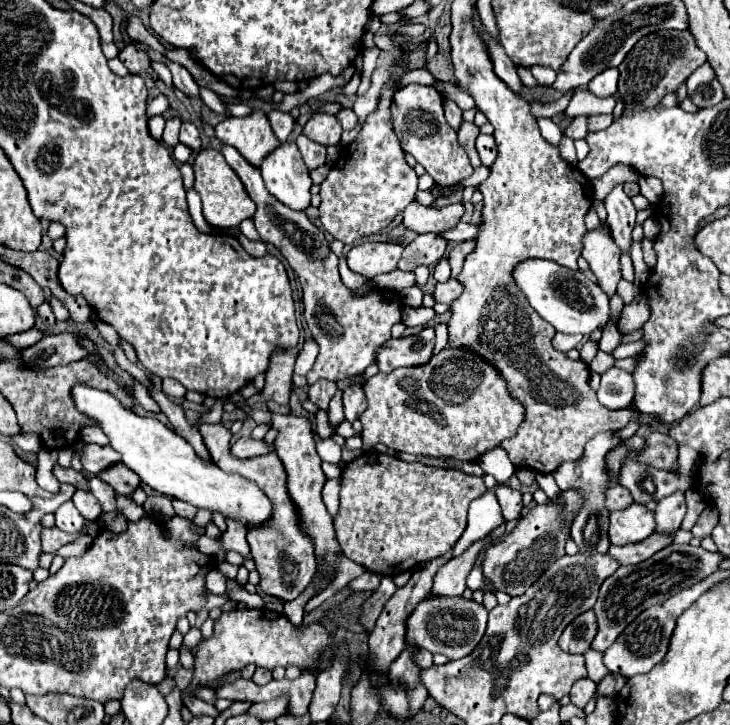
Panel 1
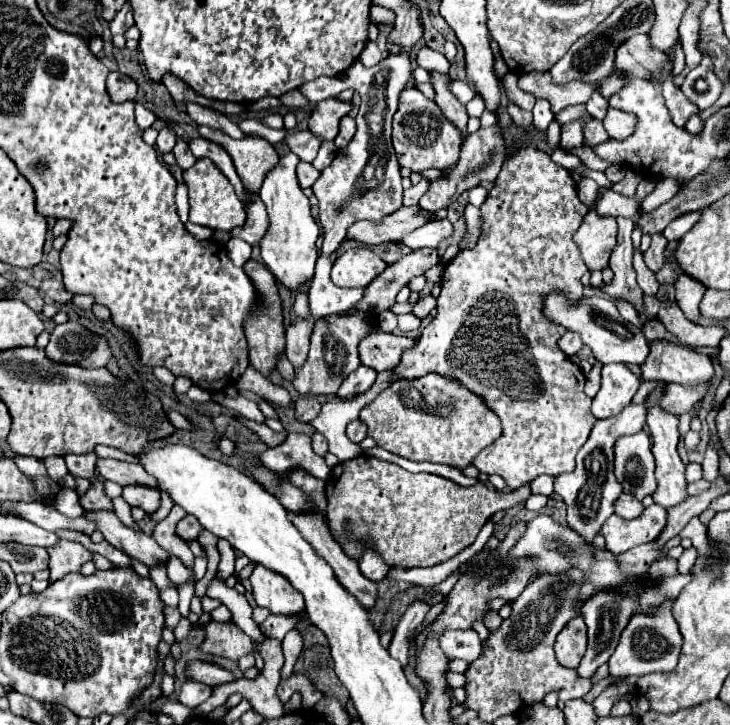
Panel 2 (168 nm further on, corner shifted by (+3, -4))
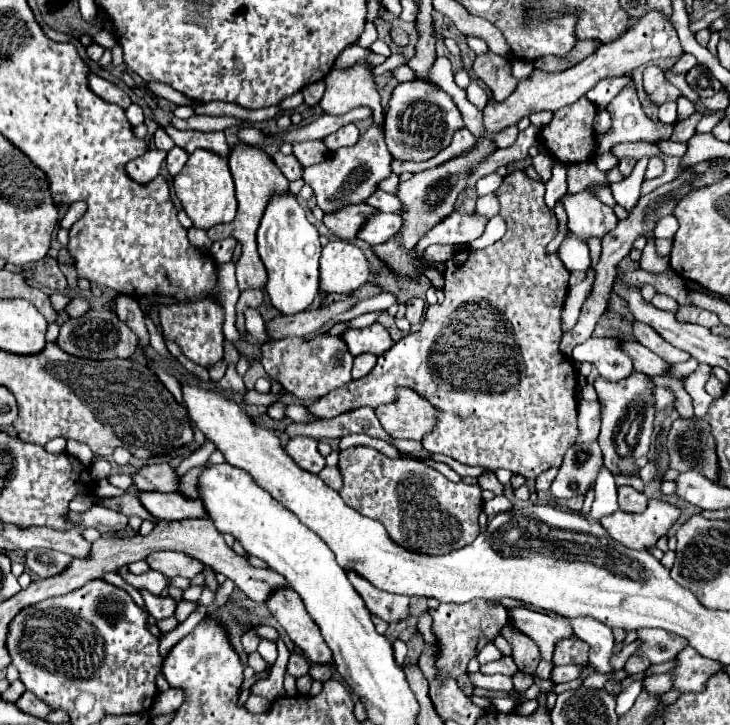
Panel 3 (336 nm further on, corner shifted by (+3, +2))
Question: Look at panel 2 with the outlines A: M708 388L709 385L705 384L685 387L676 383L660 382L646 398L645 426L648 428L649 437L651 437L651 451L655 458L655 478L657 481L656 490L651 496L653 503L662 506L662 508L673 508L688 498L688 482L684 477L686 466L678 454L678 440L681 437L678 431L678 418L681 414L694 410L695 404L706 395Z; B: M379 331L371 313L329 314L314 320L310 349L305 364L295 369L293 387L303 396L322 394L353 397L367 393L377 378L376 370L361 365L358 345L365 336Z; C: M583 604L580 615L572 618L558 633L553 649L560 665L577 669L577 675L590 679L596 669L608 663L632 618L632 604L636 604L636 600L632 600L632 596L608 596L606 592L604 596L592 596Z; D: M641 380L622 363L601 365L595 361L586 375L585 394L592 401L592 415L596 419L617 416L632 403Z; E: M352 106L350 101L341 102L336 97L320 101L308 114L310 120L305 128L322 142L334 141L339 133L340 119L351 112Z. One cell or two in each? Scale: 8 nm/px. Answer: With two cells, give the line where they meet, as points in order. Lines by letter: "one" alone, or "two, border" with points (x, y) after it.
A: two, border (667, 383), (660, 397), (660, 405), (665, 410), (678, 416)
B: two, border (360, 364), (341, 382), (337, 388), (337, 394)
C: two, border (580, 613), (586, 626), (586, 646), (577, 669)
D: two, border (603, 365), (600, 372), (600, 386), (594, 398)
E: one

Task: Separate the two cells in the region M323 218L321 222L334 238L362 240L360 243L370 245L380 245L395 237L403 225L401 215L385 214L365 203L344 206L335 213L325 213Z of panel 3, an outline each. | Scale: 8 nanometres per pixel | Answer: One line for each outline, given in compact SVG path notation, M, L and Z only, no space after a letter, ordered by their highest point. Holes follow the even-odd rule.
M365 203L344 206L335 213L325 213L321 222L330 230L334 238L345 241L355 240L356 233L367 221L368 214L374 211L376 210L373 206Z
M374 211L368 214L367 221L356 233L355 240L362 244L380 245L388 238L395 237L400 233L403 225L403 217L396 214Z

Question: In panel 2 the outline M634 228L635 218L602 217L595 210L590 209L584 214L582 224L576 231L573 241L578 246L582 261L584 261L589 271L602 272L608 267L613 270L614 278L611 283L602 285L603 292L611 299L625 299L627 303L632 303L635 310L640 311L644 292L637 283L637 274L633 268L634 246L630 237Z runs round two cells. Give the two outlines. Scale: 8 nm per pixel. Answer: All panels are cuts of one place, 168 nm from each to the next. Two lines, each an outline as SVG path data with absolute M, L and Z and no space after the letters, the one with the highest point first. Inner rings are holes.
M595 210L584 214L573 241L584 264L591 272L609 267L612 250L617 243L618 225L614 217L602 217Z
M618 217L615 220L618 225L617 243L609 261L614 278L611 283L602 285L602 290L609 298L625 299L627 303L632 303L635 310L640 311L644 292L636 280L637 274L633 268L634 246L630 238L635 228L635 218Z

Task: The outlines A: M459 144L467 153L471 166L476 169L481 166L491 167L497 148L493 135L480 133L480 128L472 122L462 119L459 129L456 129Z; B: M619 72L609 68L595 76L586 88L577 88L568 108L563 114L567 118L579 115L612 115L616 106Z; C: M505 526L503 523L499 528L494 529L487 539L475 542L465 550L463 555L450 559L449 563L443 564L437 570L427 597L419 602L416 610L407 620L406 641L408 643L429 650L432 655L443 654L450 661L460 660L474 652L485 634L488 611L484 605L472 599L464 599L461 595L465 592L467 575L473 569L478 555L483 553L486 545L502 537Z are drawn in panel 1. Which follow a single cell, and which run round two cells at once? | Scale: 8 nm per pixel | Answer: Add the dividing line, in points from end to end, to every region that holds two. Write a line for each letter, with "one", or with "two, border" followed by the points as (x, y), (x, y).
A: two, border (480, 133), (475, 138), (475, 149), (482, 165)
B: two, border (585, 88), (599, 98), (615, 95)
C: two, border (460, 596), (454, 595), (448, 598), (425, 597)

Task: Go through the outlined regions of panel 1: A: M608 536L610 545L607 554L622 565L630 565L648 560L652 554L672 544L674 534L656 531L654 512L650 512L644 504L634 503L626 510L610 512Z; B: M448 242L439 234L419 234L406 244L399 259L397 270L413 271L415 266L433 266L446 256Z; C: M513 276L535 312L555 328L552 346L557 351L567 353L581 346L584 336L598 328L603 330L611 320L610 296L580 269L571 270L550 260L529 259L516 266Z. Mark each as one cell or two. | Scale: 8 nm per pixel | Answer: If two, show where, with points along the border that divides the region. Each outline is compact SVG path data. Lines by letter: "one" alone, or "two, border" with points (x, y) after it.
A: two, border (655, 531), (640, 541), (620, 546), (610, 545)
B: one
C: two, border (556, 333), (579, 333), (583, 336)

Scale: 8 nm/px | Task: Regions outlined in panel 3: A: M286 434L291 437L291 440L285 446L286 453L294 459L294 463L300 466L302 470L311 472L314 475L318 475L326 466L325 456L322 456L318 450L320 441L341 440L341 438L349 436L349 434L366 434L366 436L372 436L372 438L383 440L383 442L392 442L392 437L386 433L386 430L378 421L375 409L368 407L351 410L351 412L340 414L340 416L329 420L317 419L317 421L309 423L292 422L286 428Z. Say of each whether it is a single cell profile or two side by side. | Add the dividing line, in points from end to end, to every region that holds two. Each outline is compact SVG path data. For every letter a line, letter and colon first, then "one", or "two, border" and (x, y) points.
A: two, border (291, 437), (306, 435), (313, 437), (318, 442)

